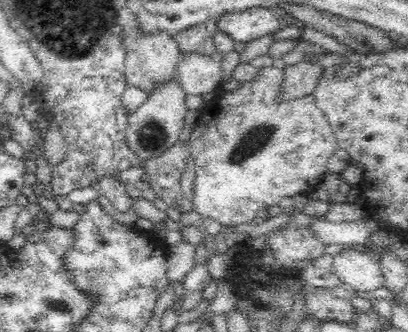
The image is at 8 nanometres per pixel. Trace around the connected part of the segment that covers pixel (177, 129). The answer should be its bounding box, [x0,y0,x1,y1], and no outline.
[126,77,189,162]

